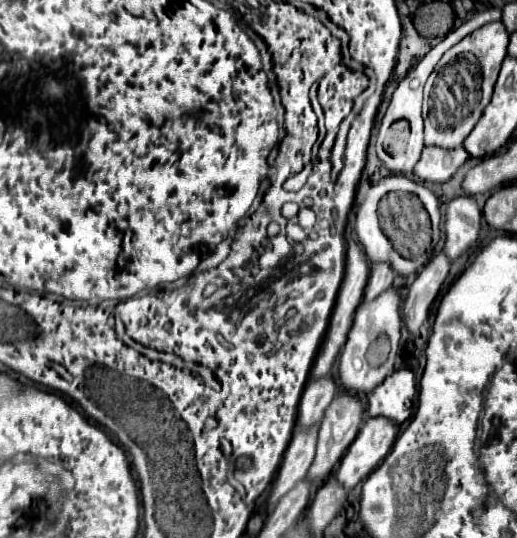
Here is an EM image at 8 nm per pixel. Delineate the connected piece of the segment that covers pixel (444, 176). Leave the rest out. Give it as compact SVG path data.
M426 146L422 150L422 158L420 162L416 164L414 168L414 174L420 178L420 180L426 180L426 182L448 182L456 170L468 160L468 152L464 146L460 148L452 148L452 150L446 150L446 148L438 148L438 146Z

